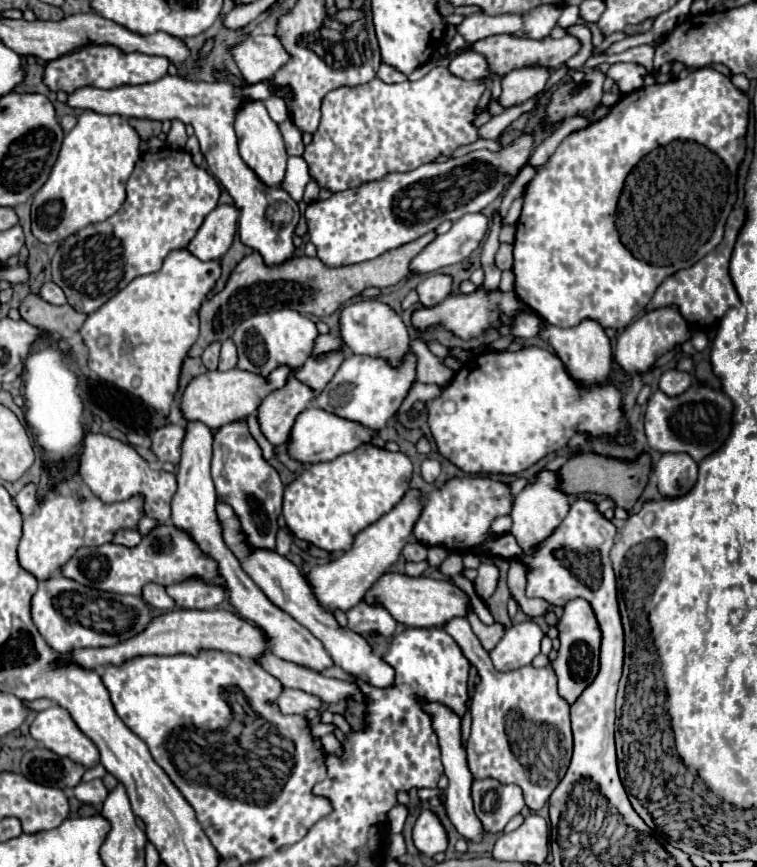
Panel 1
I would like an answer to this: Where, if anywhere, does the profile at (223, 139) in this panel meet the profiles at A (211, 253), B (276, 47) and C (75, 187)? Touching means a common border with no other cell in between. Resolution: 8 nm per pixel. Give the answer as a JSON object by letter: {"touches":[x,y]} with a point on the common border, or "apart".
{"A":{"touches":[238,217]},"B":{"touches":[257,81]},"C":{"touches":[106,114]}}

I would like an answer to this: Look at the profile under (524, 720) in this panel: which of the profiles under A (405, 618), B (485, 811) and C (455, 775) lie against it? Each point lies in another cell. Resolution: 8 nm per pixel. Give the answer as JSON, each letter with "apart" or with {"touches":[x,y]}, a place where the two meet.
{"A":{"touches":[453,618]},"B":{"touches":[504,784]},"C":{"touches":[467,765]}}

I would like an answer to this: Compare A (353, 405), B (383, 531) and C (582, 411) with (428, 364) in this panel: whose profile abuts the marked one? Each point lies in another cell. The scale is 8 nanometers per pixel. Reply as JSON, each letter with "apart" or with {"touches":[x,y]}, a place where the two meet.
{"A":{"touches":[417,363]},"B":"apart","C":{"touches":[450,380]}}

